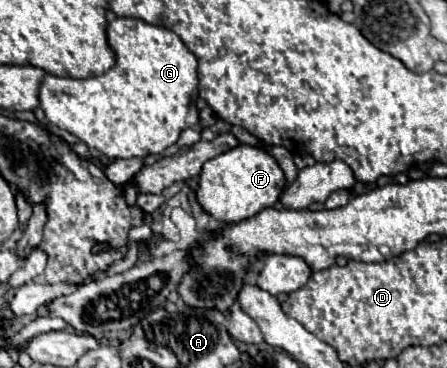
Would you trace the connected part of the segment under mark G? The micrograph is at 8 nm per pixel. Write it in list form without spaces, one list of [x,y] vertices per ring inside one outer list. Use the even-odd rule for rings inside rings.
[[[116,17],[108,23],[106,37],[108,45],[116,55],[114,67],[102,75],[88,79],[46,75],[40,83],[40,109],[52,125],[76,135],[90,149],[98,149],[108,159],[128,159],[164,153],[166,147],[178,141],[184,129],[198,125],[198,61],[174,31],[144,23],[142,19]]]

